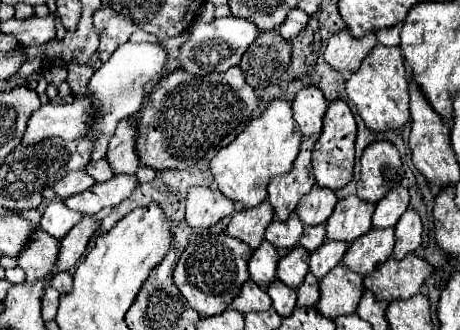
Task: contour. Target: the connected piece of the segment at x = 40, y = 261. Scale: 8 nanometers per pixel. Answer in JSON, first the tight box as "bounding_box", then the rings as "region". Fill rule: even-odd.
{"bounding_box":[17,229,59,279],"region":[[[37,229],[31,235],[29,243],[25,243],[23,251],[19,251],[17,255],[17,263],[25,271],[27,279],[39,279],[47,275],[47,271],[51,271],[55,263],[57,247],[59,247],[59,241],[51,239],[51,235],[43,233],[41,229]]]}

